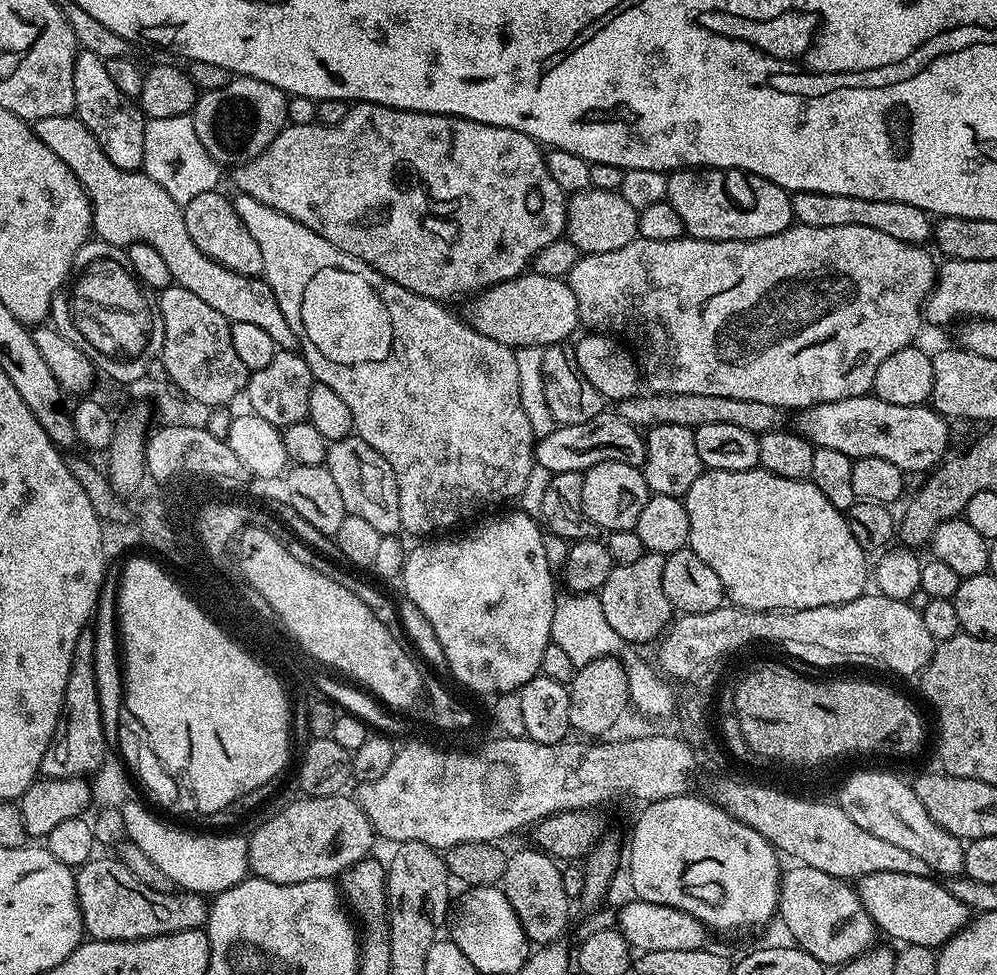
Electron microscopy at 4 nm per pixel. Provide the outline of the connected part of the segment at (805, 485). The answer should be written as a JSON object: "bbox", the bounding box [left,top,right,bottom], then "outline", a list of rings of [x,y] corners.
{"bbox":[683,467,870,612],"outline":[[[755,467],[745,472],[713,472],[705,470],[701,472],[698,482],[690,486],[688,495],[683,497],[686,510],[690,514],[690,534],[688,544],[718,574],[724,587],[724,595],[735,607],[749,608],[751,612],[787,612],[798,608],[817,608],[818,606],[834,606],[835,604],[845,604],[854,598],[865,595],[867,586],[870,584],[870,556],[864,551],[862,546],[858,546],[858,538],[850,534],[848,517],[845,513],[837,510],[822,490],[812,484],[811,479],[795,480],[794,478],[778,478],[770,474],[765,468]]]}

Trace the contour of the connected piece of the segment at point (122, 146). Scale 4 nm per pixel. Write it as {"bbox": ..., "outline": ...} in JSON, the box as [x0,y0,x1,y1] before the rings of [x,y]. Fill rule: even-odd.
{"bbox":[74,51,146,172],"outline":[[[77,51],[74,62],[74,114],[84,123],[86,130],[94,134],[98,146],[102,146],[102,154],[106,154],[106,158],[110,158],[114,166],[134,172],[143,166],[143,130],[146,117],[133,97],[122,94],[122,90],[114,86],[104,61],[98,58],[98,54]]]}

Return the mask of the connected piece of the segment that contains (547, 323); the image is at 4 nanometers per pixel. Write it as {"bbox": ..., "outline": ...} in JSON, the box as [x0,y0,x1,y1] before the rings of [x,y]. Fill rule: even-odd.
{"bbox":[466,271,581,350],"outline":[[[529,271],[493,288],[485,288],[472,302],[466,313],[472,328],[513,350],[522,346],[545,349],[550,344],[563,344],[575,328],[581,327],[580,307],[564,278],[546,278]]]}

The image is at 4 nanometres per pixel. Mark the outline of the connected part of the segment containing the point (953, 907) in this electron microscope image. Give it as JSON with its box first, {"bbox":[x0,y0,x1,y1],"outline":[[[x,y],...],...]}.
{"bbox":[858,874,970,950],"outline":[[[870,874],[861,876],[858,881],[858,893],[862,906],[870,914],[870,918],[876,923],[877,929],[884,932],[892,940],[901,940],[901,945],[913,944],[924,946],[933,950],[943,948],[944,943],[954,934],[961,932],[968,925],[970,910],[954,894],[950,894],[948,888],[939,879],[932,876],[915,876],[914,874]]]}

